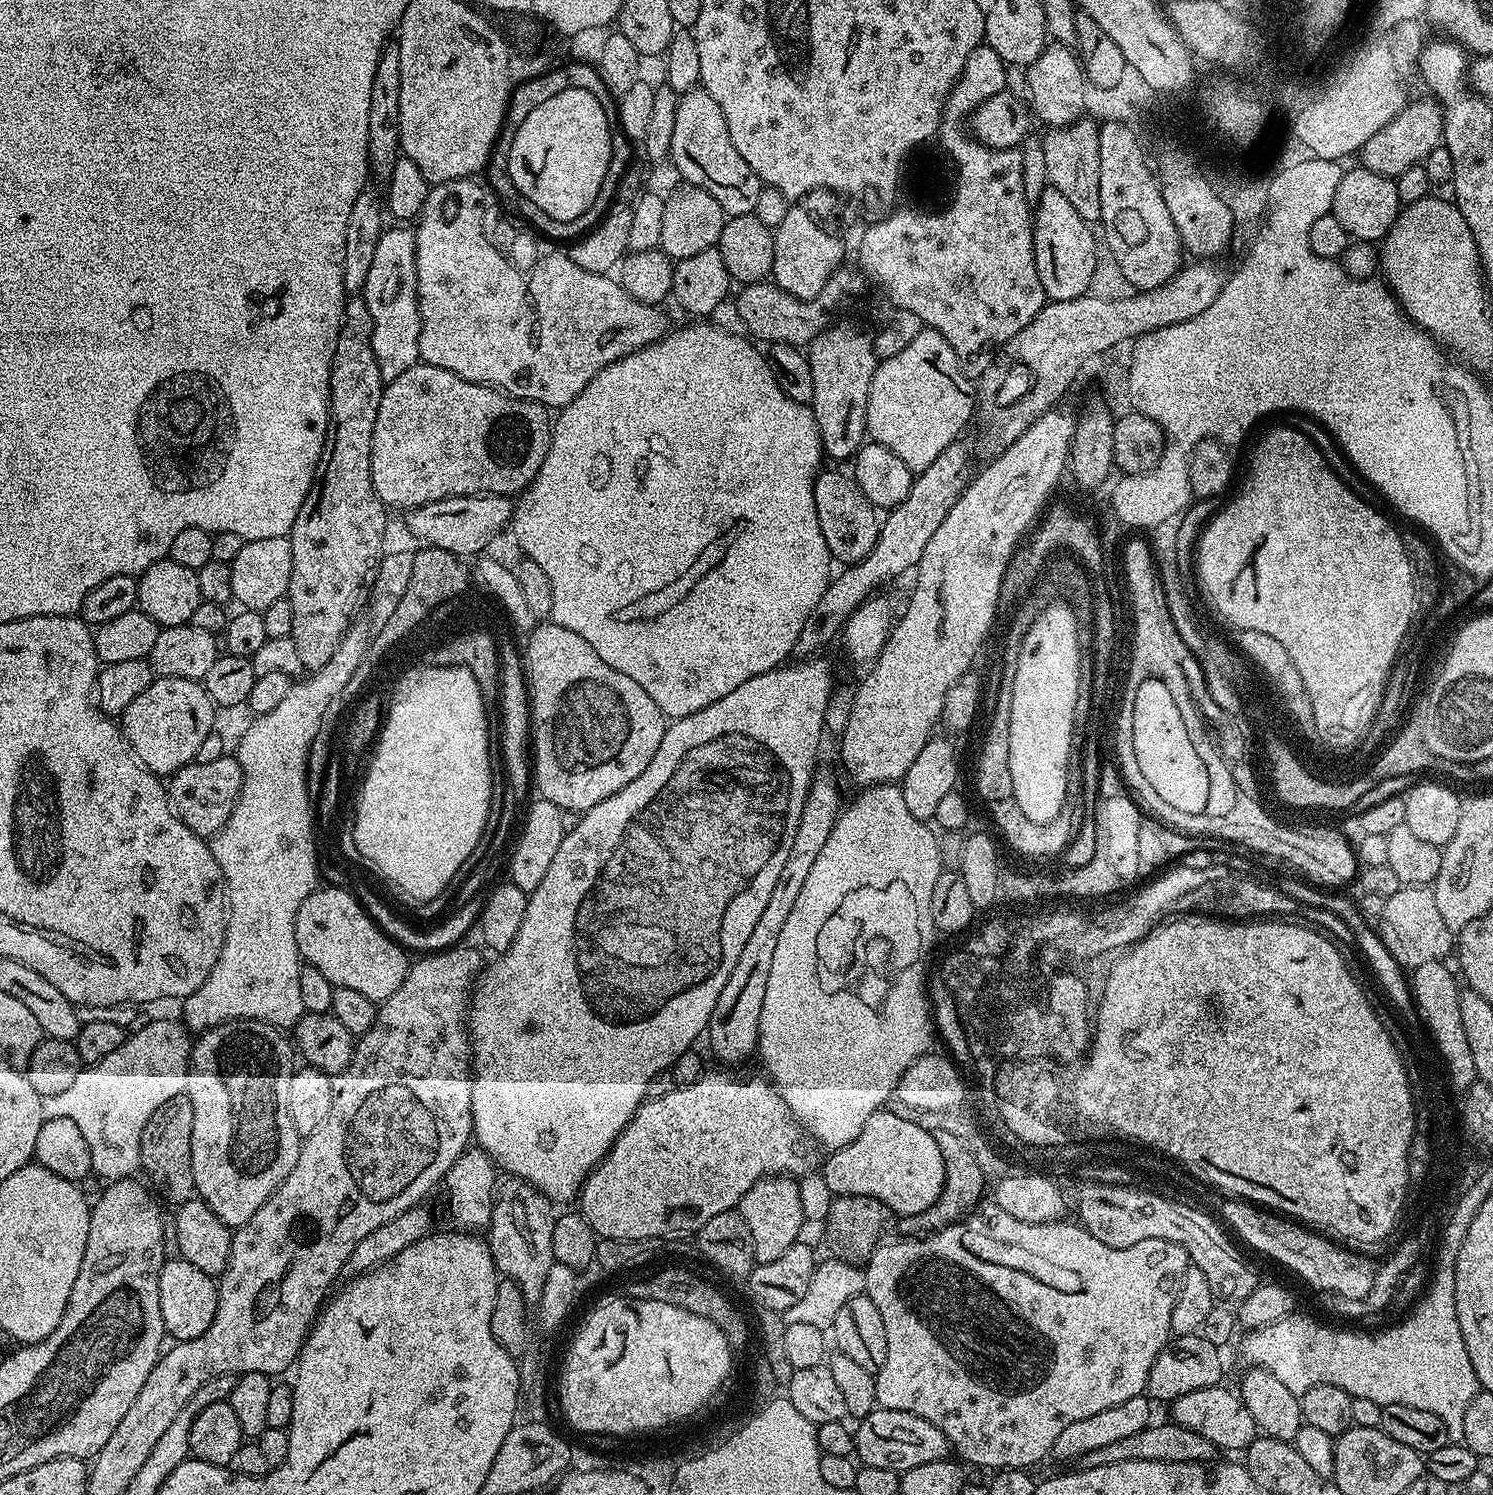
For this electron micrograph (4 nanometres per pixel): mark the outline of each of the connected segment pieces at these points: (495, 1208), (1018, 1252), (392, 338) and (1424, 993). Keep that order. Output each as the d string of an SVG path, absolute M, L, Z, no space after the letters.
M508 1178L499 1185L492 1205L492 1223L486 1229L488 1249L492 1251L492 1261L496 1264L497 1273L501 1277L513 1280L522 1290L524 1299L536 1302L542 1294L546 1281L546 1274L553 1264L552 1243L554 1242L554 1222L557 1213L552 1212L553 1201L543 1196L534 1186L530 1186L524 1180Z
M995 1202L986 1204L963 1220L930 1236L896 1238L893 1244L881 1243L867 1260L863 1269L864 1292L870 1302L878 1306L878 1314L882 1314L882 1323L886 1326L886 1362L882 1362L880 1371L875 1373L876 1403L886 1410L902 1410L918 1418L926 1418L926 1422L934 1422L934 1426L938 1426L938 1430L946 1434L951 1451L965 1465L977 1464L980 1468L992 1468L991 1470L1028 1470L1032 1468L1031 1464L1052 1456L1054 1441L1060 1437L1062 1430L1066 1430L1066 1426L1070 1426L1070 1422L1091 1418L1101 1410L1118 1406L1118 1402L1127 1402L1135 1396L1145 1395L1150 1366L1154 1366L1154 1358L1158 1358L1173 1335L1174 1306L1178 1302L1178 1294L1184 1285L1184 1275L1189 1270L1190 1261L1186 1250L1182 1250L1182 1246L1174 1242L1150 1238L1134 1242L1134 1246L1115 1248L1106 1246L1106 1242L1098 1242L1098 1238L1094 1238L1094 1234L1087 1232L1079 1223L1018 1222L1018 1218L1006 1214L1006 1210L999 1208Z
M408 226L392 227L380 235L378 247L374 249L374 263L370 266L370 274L366 274L362 293L372 319L372 345L374 358L378 358L378 374L382 374L385 382L398 378L398 374L406 374L406 370L410 370L410 366L414 366L420 360L418 350L420 307L416 297L416 234Z
M1444 960L1426 962L1423 966L1411 969L1410 987L1412 1001L1435 1051L1445 1060L1447 1079L1451 1087L1463 1090L1477 1083L1474 1070L1474 1057L1470 1051L1470 1042L1466 1030L1462 1027L1462 1010L1460 1009L1461 985L1456 985L1457 973L1447 968Z

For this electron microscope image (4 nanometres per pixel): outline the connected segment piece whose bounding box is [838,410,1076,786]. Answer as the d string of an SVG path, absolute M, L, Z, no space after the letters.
M1060 411L1042 413L1009 448L993 455L996 457L980 473L977 471L968 487L961 492L950 514L942 518L942 526L930 534L930 542L926 542L926 550L922 550L922 558L914 569L916 585L912 588L908 609L901 616L899 613L884 649L871 661L872 672L866 673L864 681L855 685L850 722L846 722L844 735L838 741L838 757L849 778L859 786L903 781L906 770L910 770L914 758L918 758L922 746L932 739L941 723L942 706L950 686L954 686L954 682L975 665L972 663L992 623L998 620L996 607L1008 564L1049 507L1048 499L1060 475L1065 475L1068 451L1072 449L1076 433L1076 416Z

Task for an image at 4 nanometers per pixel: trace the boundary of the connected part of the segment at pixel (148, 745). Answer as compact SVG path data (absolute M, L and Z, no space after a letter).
M161 676L126 706L122 731L132 755L157 776L168 778L195 761L202 742L217 727L216 715L218 709L201 681Z

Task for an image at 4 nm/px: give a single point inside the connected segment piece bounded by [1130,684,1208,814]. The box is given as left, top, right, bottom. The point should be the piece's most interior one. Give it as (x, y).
(1167, 758)

